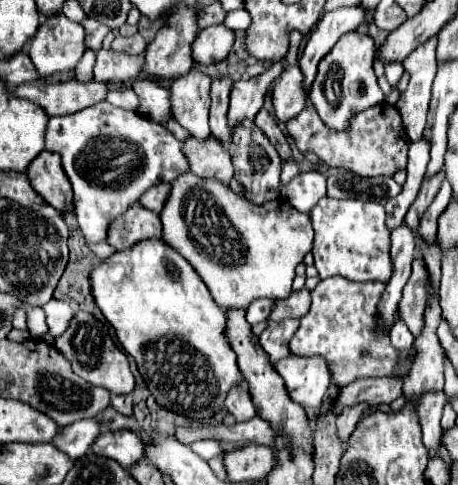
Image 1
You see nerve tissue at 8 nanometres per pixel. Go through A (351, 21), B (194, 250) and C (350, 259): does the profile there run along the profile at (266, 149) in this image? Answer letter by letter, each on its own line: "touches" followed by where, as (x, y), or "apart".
A: apart
B: touches (259, 203)
C: apart

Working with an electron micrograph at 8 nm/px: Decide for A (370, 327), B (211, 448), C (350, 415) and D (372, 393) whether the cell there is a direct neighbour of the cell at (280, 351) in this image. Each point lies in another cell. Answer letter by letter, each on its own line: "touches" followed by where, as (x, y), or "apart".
A: touches (292, 336)
B: apart
C: apart
D: apart

